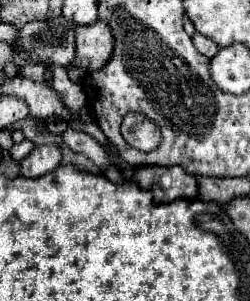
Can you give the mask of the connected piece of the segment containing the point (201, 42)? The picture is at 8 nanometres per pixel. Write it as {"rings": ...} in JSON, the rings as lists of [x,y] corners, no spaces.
{"rings":[[[195,33],[193,35],[193,43],[197,45],[197,49],[205,55],[205,57],[215,57],[215,53],[219,51],[219,45],[217,43],[213,43],[209,37],[203,37],[201,33]]]}

